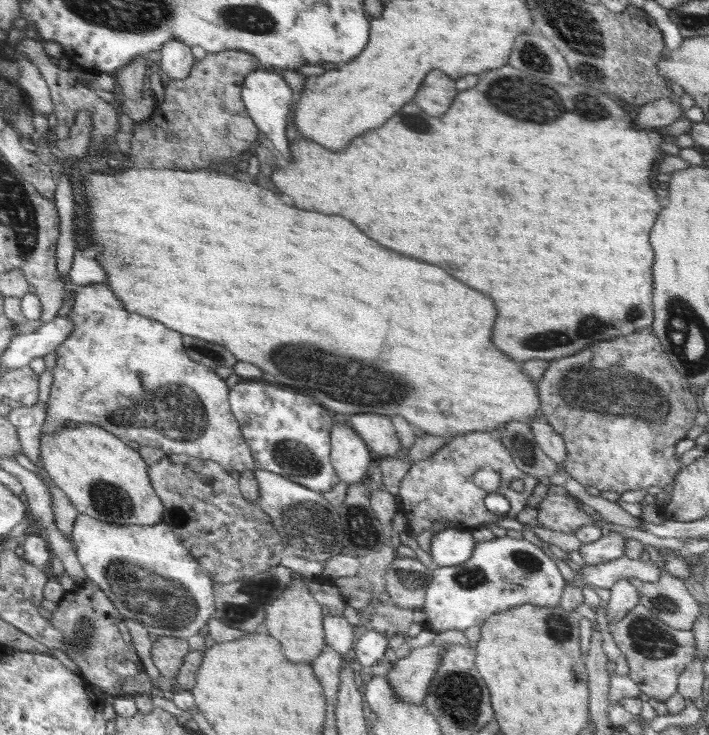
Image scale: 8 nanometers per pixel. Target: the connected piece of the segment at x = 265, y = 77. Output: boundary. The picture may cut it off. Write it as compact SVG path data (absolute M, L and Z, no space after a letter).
M261 68L248 74L243 84L242 97L255 125L259 126L262 137L268 138L270 144L282 154L282 158L286 162L290 162L292 154L290 154L290 141L286 137L286 126L288 126L288 114L290 114L291 105L293 105L293 92L290 86L284 82L281 72Z

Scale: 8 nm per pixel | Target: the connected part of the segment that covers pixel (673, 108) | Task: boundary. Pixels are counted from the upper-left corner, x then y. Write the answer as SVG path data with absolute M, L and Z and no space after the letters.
M672 98L658 99L640 106L636 116L636 127L659 129L676 122L683 115L679 102L672 101Z

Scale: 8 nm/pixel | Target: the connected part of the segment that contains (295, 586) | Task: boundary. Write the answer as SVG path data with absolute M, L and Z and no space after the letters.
M292 572L292 580L288 582L286 590L267 605L262 627L272 638L279 639L283 645L283 653L288 654L286 657L292 662L311 664L322 654L326 642L324 642L324 630L322 630L320 604L312 598L305 579L302 574Z

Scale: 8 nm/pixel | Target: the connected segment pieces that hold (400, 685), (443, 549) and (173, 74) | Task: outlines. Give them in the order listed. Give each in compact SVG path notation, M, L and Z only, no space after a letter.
M437 640L426 646L411 649L408 656L393 663L386 677L402 701L413 705L423 704L448 645L450 644Z
M446 529L435 533L430 544L434 567L457 566L470 561L476 544L472 530Z
M172 38L160 50L161 60L156 65L157 70L174 80L188 77L196 61L190 49L190 46Z

